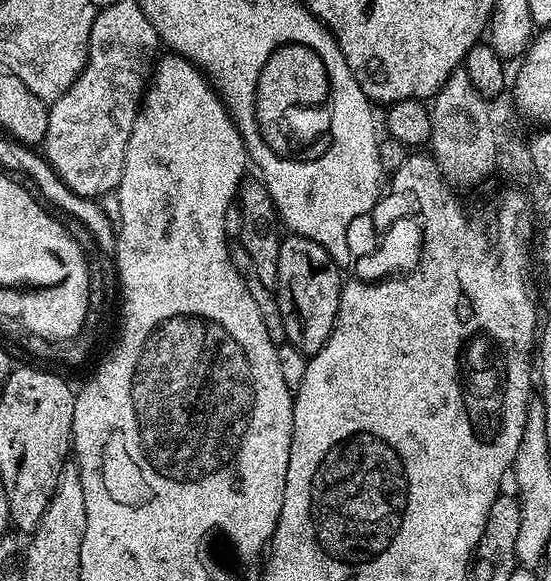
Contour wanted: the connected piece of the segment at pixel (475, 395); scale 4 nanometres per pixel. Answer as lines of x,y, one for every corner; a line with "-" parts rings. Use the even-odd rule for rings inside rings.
473,331
467,337
459,337
459,349
455,349
455,389
459,389
459,405
463,405
463,417
467,417
467,429
479,445
491,445
493,439
503,437
503,425
507,425
507,408
504,399
511,393
511,377
505,372
509,360
507,352
513,347
513,339
495,339
495,333

